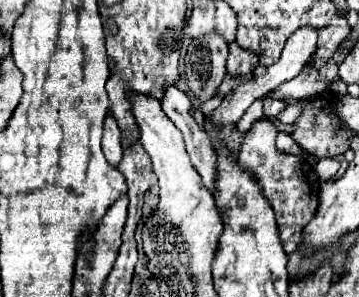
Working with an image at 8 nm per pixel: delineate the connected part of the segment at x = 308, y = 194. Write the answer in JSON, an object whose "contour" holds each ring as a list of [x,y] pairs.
{"contour":[[[269,119],[255,121],[253,127],[243,137],[243,145],[239,149],[237,161],[243,169],[247,169],[253,175],[253,179],[261,187],[265,199],[271,203],[271,207],[275,211],[279,235],[283,241],[283,249],[287,253],[291,253],[297,249],[303,225],[307,225],[307,221],[311,221],[311,217],[315,215],[315,209],[319,205],[319,179],[303,157],[279,153],[275,149],[275,135],[277,135],[277,127]]]}

